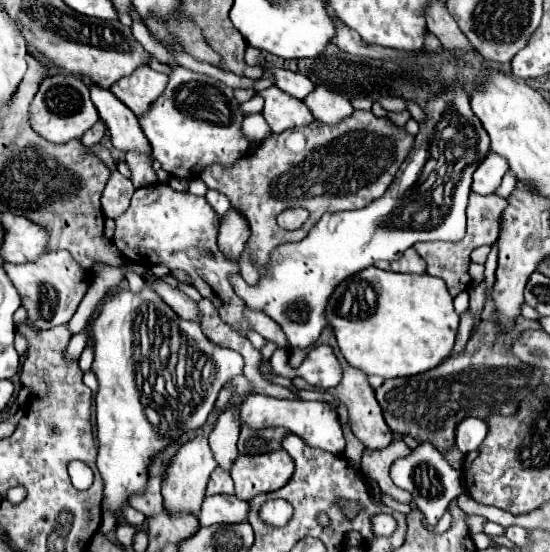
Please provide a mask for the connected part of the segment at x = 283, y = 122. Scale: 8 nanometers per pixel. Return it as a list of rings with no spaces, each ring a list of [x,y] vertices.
[[[276,86],[262,90],[258,94],[262,94],[264,100],[266,100],[262,116],[266,118],[268,126],[274,132],[284,132],[284,130],[290,130],[290,128],[302,128],[302,126],[308,126],[314,120],[312,112],[306,110],[302,100],[296,100],[290,94],[284,94]]]

